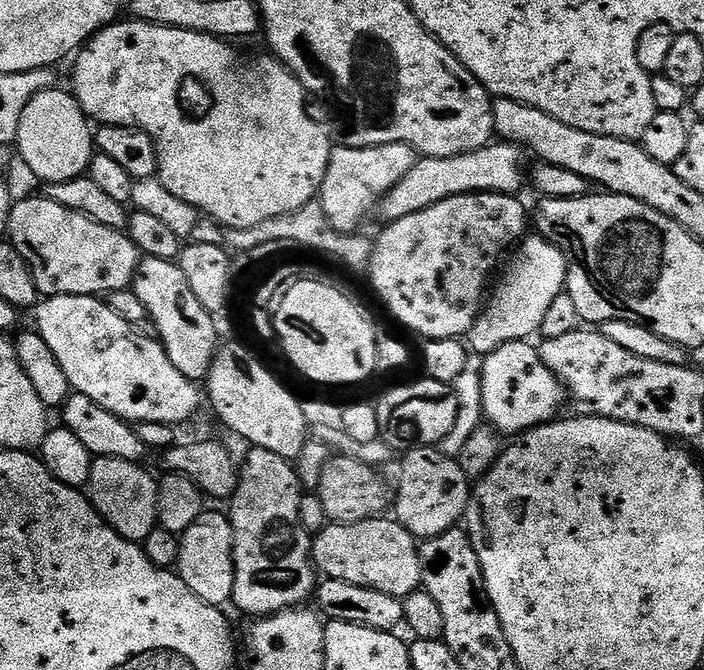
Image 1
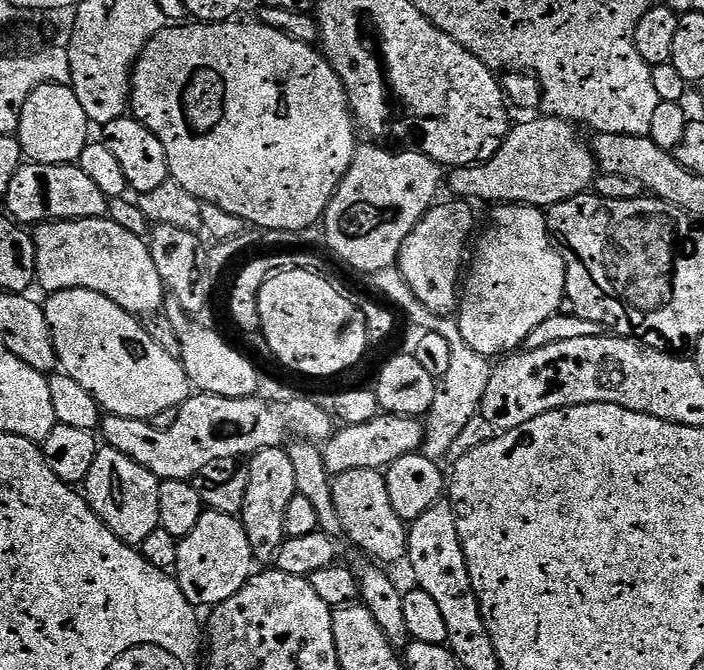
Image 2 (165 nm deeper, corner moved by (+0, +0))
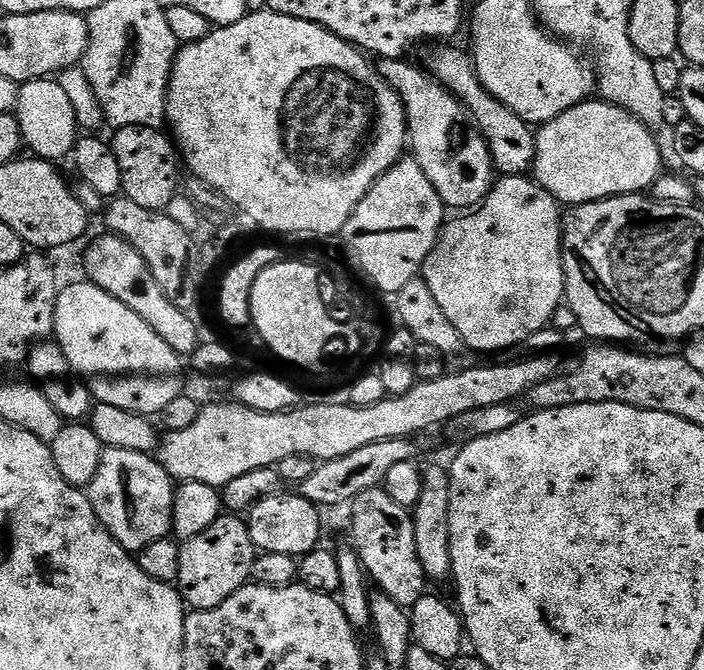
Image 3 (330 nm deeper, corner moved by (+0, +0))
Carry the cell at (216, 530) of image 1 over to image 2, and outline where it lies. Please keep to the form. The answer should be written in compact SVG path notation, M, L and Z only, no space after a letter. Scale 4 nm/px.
M206 510L198 518L198 526L186 534L178 546L178 562L174 579L180 584L182 594L193 606L215 606L234 598L242 586L254 575L254 557L250 538L246 538L244 522L240 516Z

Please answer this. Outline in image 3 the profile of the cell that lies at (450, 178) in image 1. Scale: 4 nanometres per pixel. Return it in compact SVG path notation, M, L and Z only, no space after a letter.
M589 98L558 114L558 118L539 125L536 160L531 171L534 179L564 206L611 196L644 194L665 167L660 144L652 136L655 136L653 129L638 122L626 110L606 100Z

